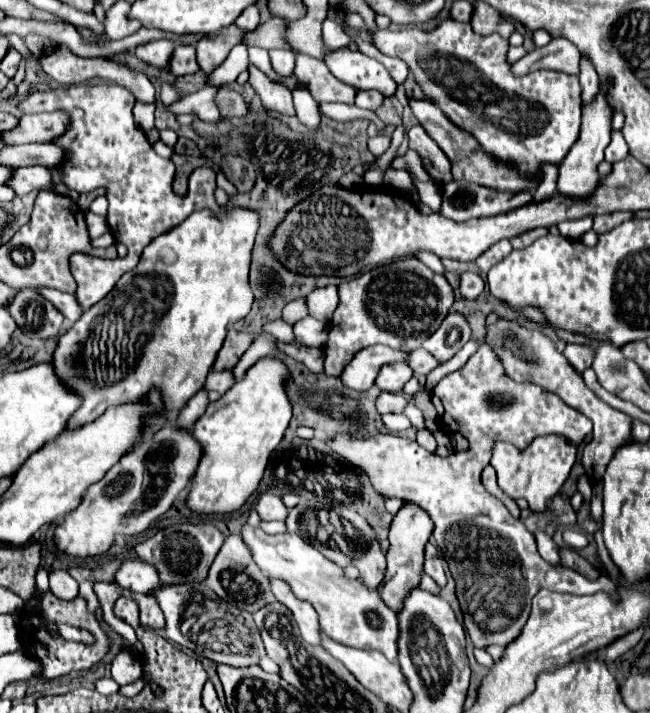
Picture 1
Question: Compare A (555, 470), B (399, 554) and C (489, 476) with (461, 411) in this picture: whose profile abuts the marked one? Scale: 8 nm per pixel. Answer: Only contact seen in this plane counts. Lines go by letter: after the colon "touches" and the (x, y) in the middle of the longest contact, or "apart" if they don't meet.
A: touches (529, 443)
B: touches (427, 514)
C: touches (496, 496)

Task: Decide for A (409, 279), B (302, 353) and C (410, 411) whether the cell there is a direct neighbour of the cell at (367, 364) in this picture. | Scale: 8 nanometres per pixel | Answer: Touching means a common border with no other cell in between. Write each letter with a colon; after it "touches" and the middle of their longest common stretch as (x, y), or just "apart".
A: touches (367, 347)
B: apart
C: apart

